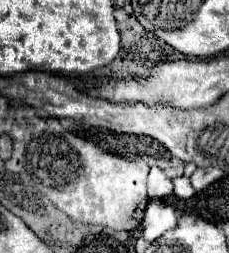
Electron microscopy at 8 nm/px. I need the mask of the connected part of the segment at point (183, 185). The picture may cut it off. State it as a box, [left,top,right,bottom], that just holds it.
[173,175,195,199]

